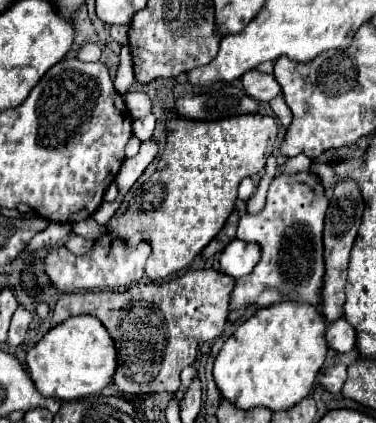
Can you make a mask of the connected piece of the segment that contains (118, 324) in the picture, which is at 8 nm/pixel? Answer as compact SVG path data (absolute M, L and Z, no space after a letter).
M191 270L185 276L159 284L133 284L125 292L83 292L61 294L51 326L65 322L71 316L91 314L103 322L115 340L119 366L113 376L113 386L123 394L153 394L177 392L181 386L179 374L197 358L197 348L217 338L223 332L229 314L229 296L235 278L217 270Z

